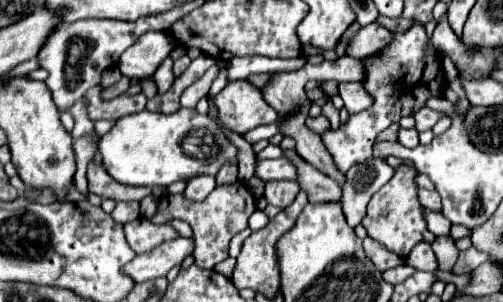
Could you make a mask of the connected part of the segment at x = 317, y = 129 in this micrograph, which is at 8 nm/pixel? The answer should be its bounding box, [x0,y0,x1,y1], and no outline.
[305,115,330,135]

